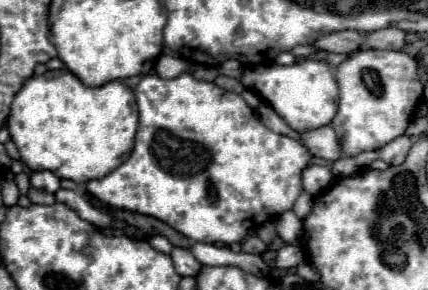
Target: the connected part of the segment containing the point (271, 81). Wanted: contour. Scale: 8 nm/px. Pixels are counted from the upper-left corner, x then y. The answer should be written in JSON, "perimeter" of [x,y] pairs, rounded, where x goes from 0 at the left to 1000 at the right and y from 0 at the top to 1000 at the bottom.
{"perimeter":[[[699,200],[680,228],[596,228],[563,255],[563,290],[596,310],[694,455],[759,434],[787,386],[787,283],[759,207]]]}

